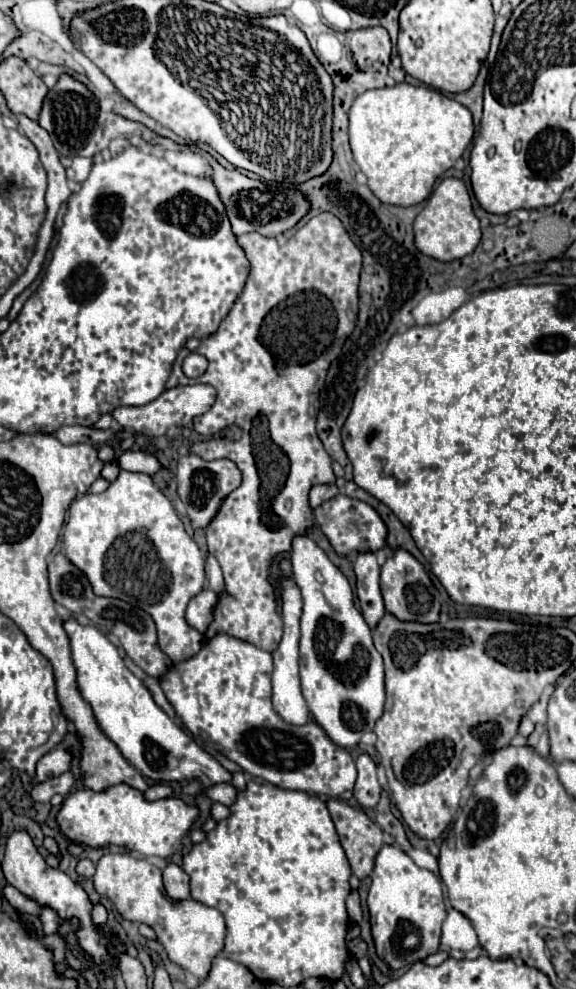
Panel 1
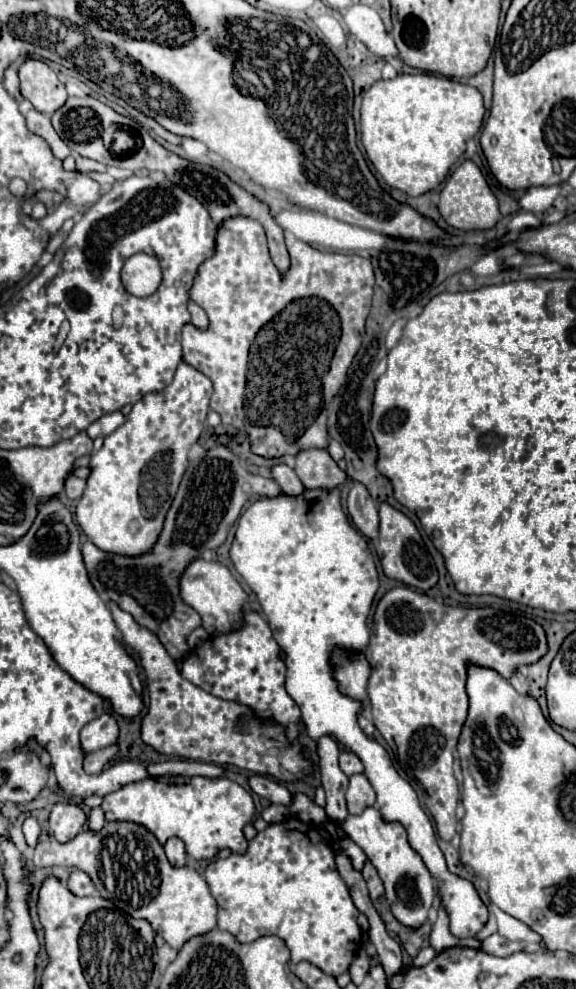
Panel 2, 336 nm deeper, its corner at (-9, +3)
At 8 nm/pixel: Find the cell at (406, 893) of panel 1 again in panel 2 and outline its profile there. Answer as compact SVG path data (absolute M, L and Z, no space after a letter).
M370 806L360 816L348 814L344 822L338 822L338 826L352 838L370 858L374 868L378 870L378 876L384 882L386 888L386 900L390 904L390 910L394 918L408 926L408 928L420 928L428 920L428 910L436 898L436 884L428 868L424 866L422 858L410 848L406 840L406 830L398 822L384 822L378 808Z

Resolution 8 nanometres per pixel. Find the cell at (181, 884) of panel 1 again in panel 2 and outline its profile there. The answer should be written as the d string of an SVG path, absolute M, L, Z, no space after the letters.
M170 838L164 844L166 856L172 862L172 866L186 866L186 850L184 850L184 842L180 838Z

